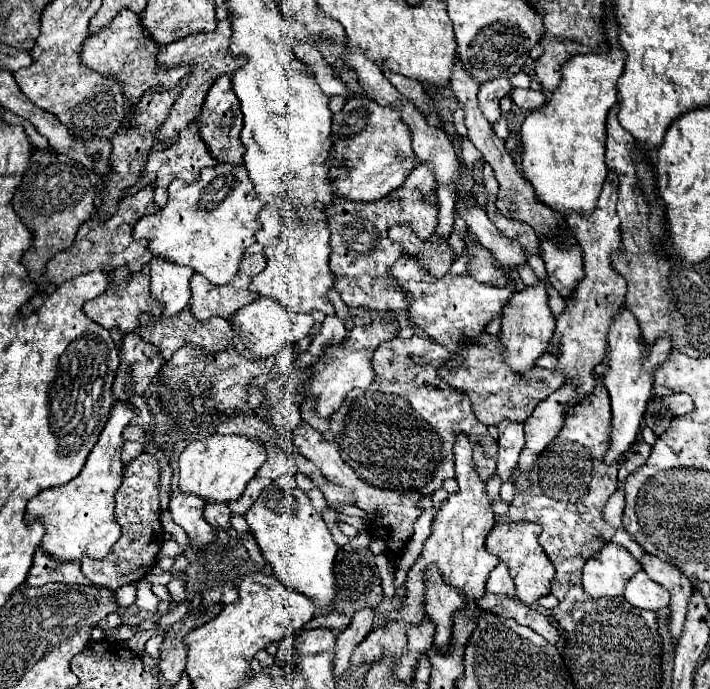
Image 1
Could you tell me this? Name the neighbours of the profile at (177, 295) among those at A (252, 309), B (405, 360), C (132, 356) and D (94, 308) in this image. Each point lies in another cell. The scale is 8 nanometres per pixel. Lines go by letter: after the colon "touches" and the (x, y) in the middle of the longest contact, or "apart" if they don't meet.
A: apart
B: apart
C: apart
D: touches (151, 294)

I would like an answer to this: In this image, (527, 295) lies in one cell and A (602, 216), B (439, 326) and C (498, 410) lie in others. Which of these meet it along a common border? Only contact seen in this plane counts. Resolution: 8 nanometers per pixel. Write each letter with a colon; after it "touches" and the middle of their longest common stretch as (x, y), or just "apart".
A: touches (547, 344)
B: touches (506, 303)
C: touches (507, 362)

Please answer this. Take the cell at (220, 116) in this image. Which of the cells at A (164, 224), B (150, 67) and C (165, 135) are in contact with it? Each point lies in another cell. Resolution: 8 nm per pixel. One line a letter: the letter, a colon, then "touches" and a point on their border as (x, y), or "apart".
A: touches (229, 163)
B: apart
C: touches (207, 94)

